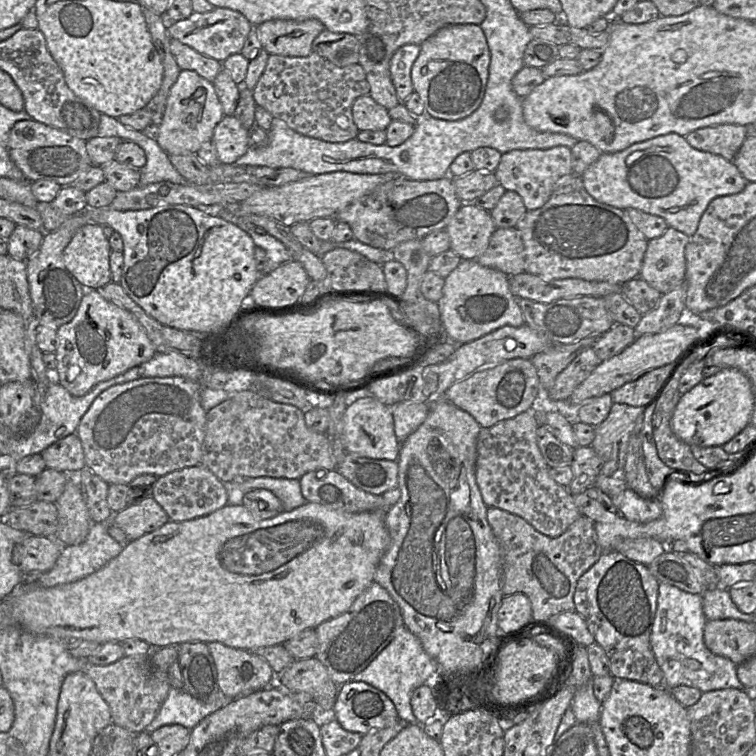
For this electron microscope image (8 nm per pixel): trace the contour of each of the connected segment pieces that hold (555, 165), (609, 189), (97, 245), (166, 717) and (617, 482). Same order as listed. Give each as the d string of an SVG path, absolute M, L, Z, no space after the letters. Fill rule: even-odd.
M556 146L550 149L512 150L503 153L494 172L499 184L506 191L514 191L521 196L528 211L544 206L556 183L572 173L571 150L566 146Z
M669 133L635 143L615 153L602 153L581 176L586 191L596 201L621 210L637 209L662 217L672 227L689 237L696 232L709 203L720 196L742 192L748 181L732 161L693 148L685 137Z
M88 223L81 227L63 251L69 272L86 289L100 289L112 281L111 247L103 225Z
M170 687L157 715L145 731L151 733L168 724L180 724L191 730L222 707L222 703L207 704L192 697L184 689Z
M613 402L607 418L595 427L595 437L590 446L601 458L602 465L594 486L610 497L616 496L628 488L624 473L627 447L637 418L642 412L642 407L633 407Z

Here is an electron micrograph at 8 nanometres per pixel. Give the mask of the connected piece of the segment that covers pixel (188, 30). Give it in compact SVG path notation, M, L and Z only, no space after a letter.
M214 7L205 13L193 12L188 18L166 24L171 38L178 39L183 44L193 48L200 54L220 62L229 56L240 53L249 35L252 24L240 12L228 8Z

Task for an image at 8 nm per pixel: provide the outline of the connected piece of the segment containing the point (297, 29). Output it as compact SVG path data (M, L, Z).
M275 19L257 25L257 35L269 54L306 57L313 52L312 43L324 29L326 27L318 19Z

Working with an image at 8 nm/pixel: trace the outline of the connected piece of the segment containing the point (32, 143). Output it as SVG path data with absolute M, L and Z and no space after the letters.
M23 120L14 124L9 133L8 151L26 180L52 180L62 187L71 185L92 165L86 141L35 120Z

